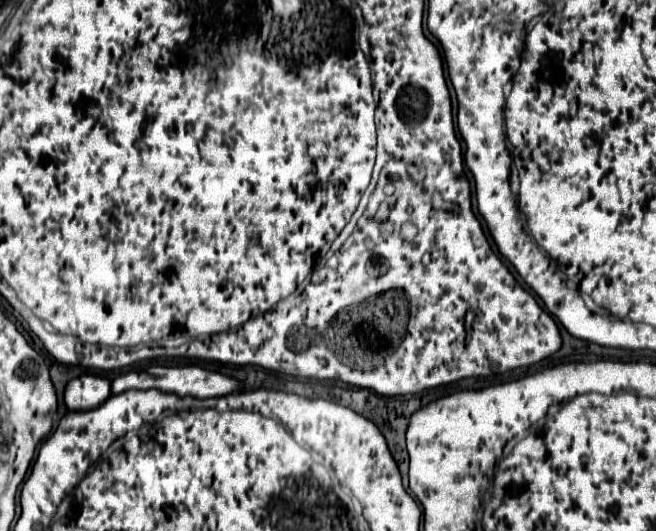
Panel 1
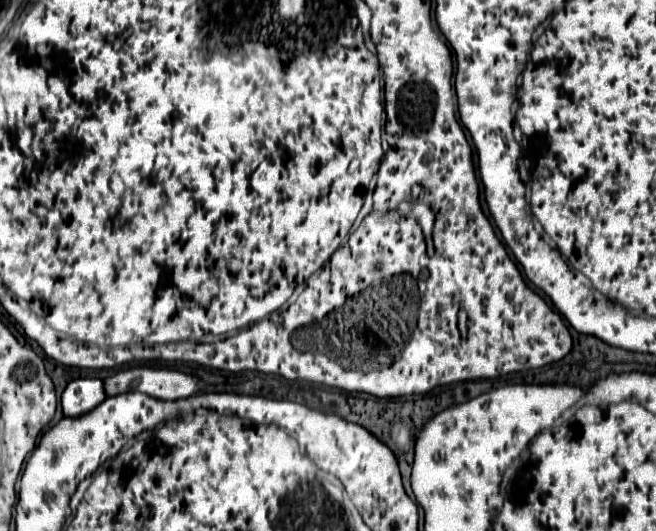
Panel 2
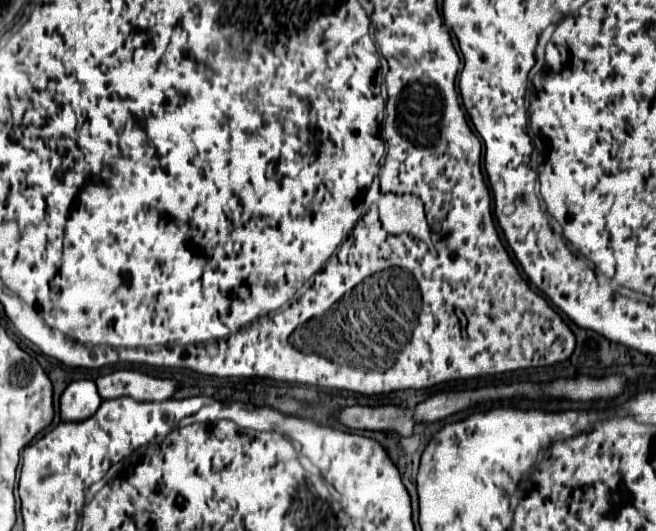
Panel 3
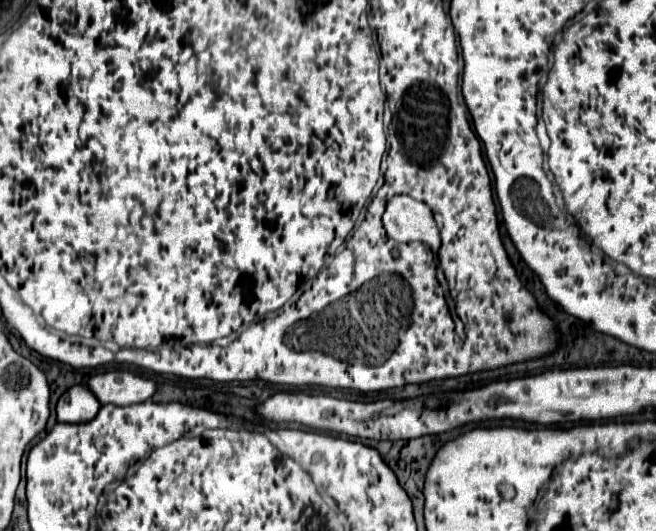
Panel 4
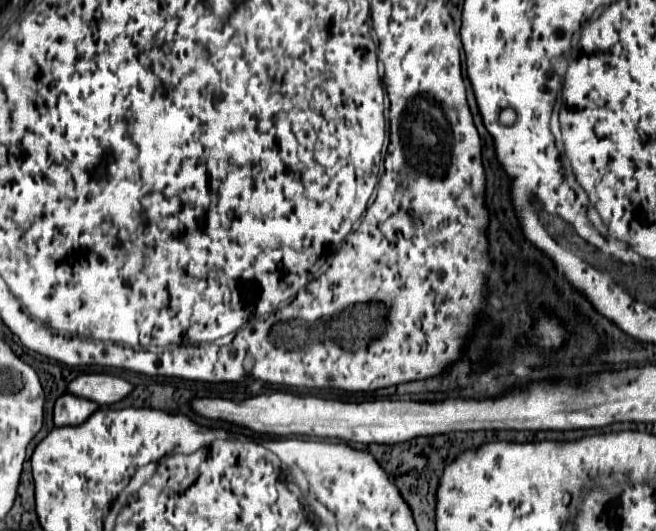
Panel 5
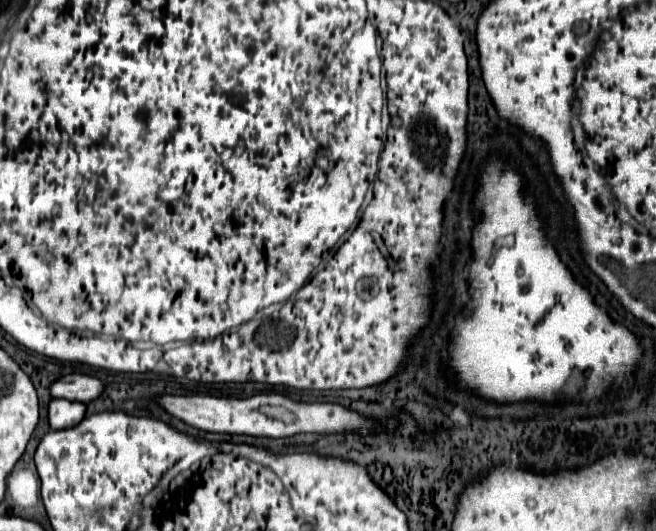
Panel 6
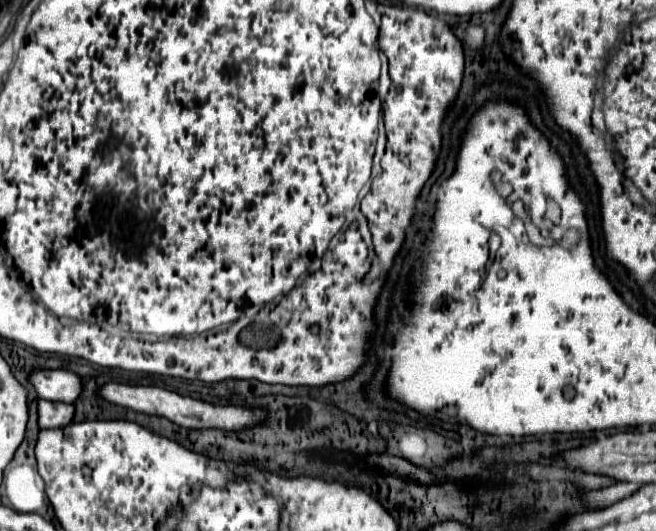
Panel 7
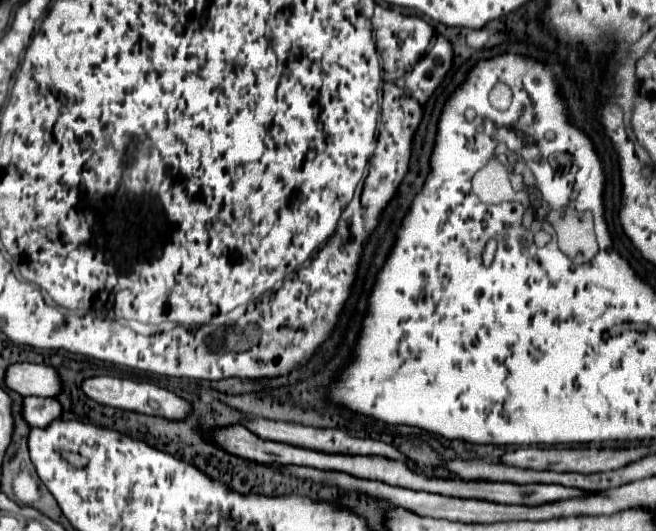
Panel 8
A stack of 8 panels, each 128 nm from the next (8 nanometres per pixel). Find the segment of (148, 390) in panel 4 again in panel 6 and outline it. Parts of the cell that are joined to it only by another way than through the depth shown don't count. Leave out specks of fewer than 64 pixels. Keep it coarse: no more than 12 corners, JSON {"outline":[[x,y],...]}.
{"outline":[[68,374],[56,380],[52,398],[86,404],[106,384],[94,376]]}

